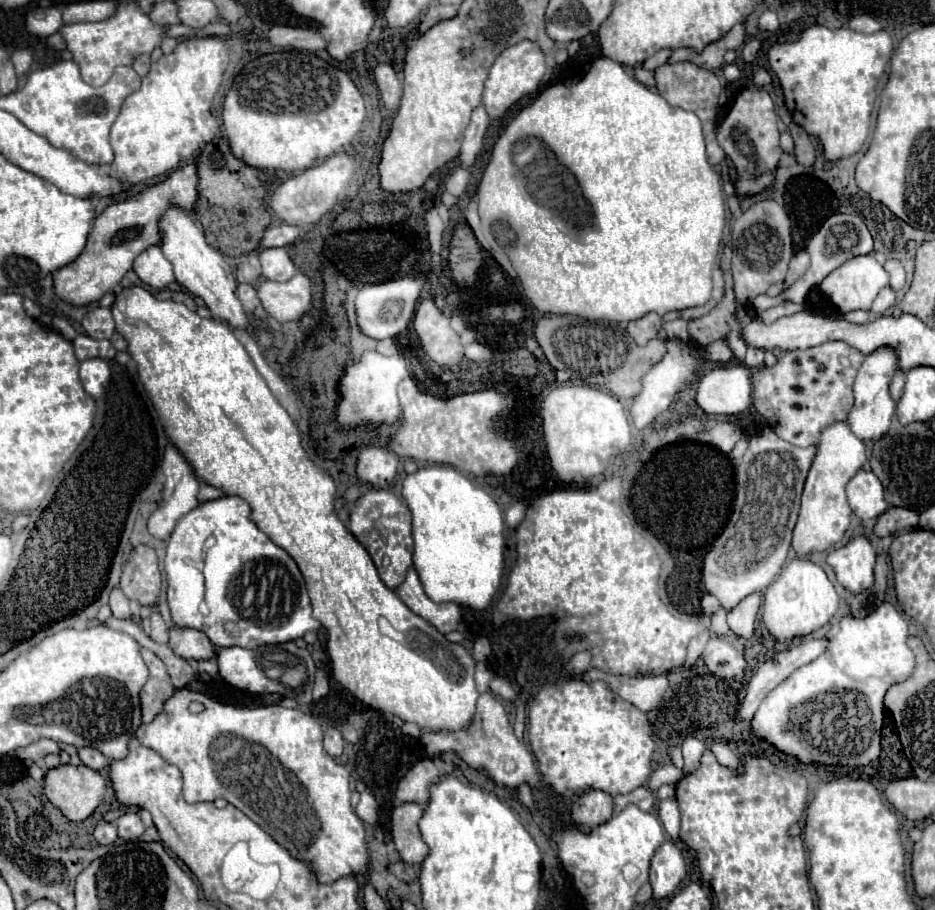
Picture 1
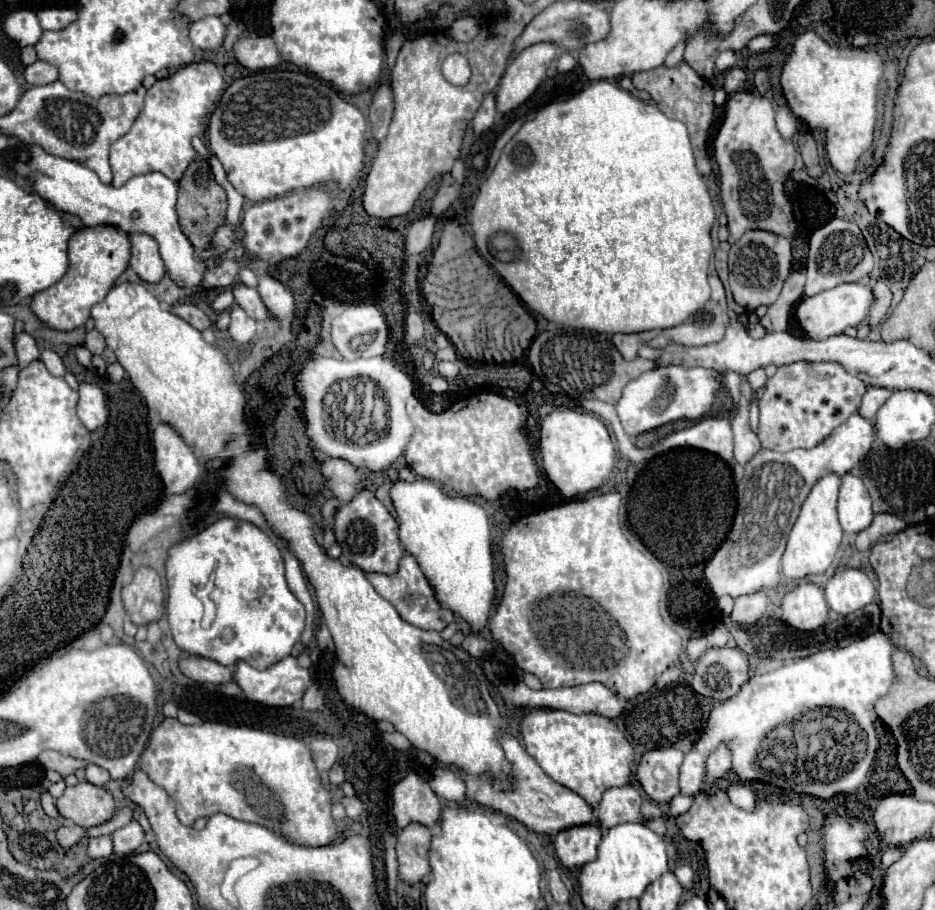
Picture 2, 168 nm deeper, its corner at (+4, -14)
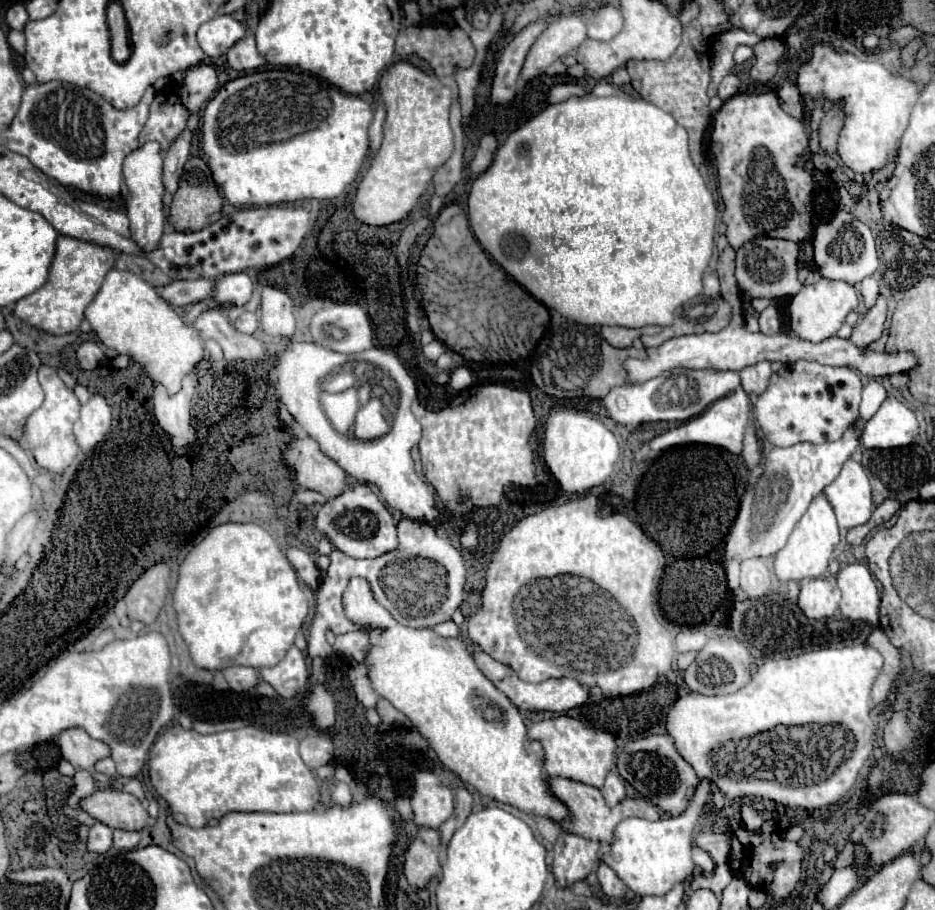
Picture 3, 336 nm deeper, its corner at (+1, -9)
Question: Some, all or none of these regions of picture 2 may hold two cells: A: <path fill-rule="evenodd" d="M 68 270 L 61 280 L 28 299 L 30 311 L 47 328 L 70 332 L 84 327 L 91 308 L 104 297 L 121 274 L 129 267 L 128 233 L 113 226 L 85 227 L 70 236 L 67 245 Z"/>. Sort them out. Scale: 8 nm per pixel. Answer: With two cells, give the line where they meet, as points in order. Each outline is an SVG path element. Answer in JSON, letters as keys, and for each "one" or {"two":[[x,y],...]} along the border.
{"A":"one"}

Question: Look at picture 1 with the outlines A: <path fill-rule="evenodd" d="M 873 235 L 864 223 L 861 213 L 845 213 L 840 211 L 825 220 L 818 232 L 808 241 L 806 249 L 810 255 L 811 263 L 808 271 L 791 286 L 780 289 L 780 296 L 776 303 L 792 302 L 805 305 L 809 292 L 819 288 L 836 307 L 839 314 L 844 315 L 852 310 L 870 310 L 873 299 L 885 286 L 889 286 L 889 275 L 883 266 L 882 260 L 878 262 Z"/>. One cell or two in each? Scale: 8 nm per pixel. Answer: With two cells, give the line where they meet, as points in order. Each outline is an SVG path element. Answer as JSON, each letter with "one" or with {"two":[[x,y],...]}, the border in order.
{"A":{"two":[[873,253],[861,253],[847,259],[836,267],[818,287]]}}

